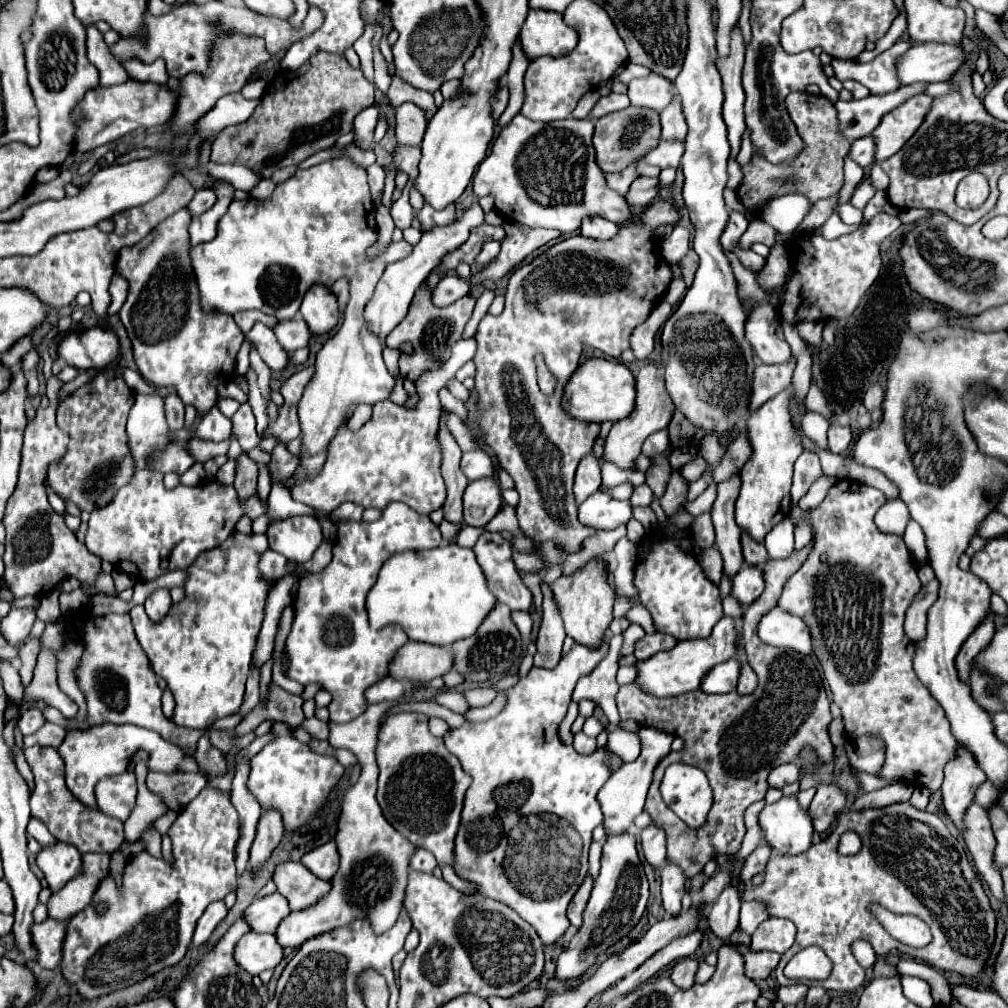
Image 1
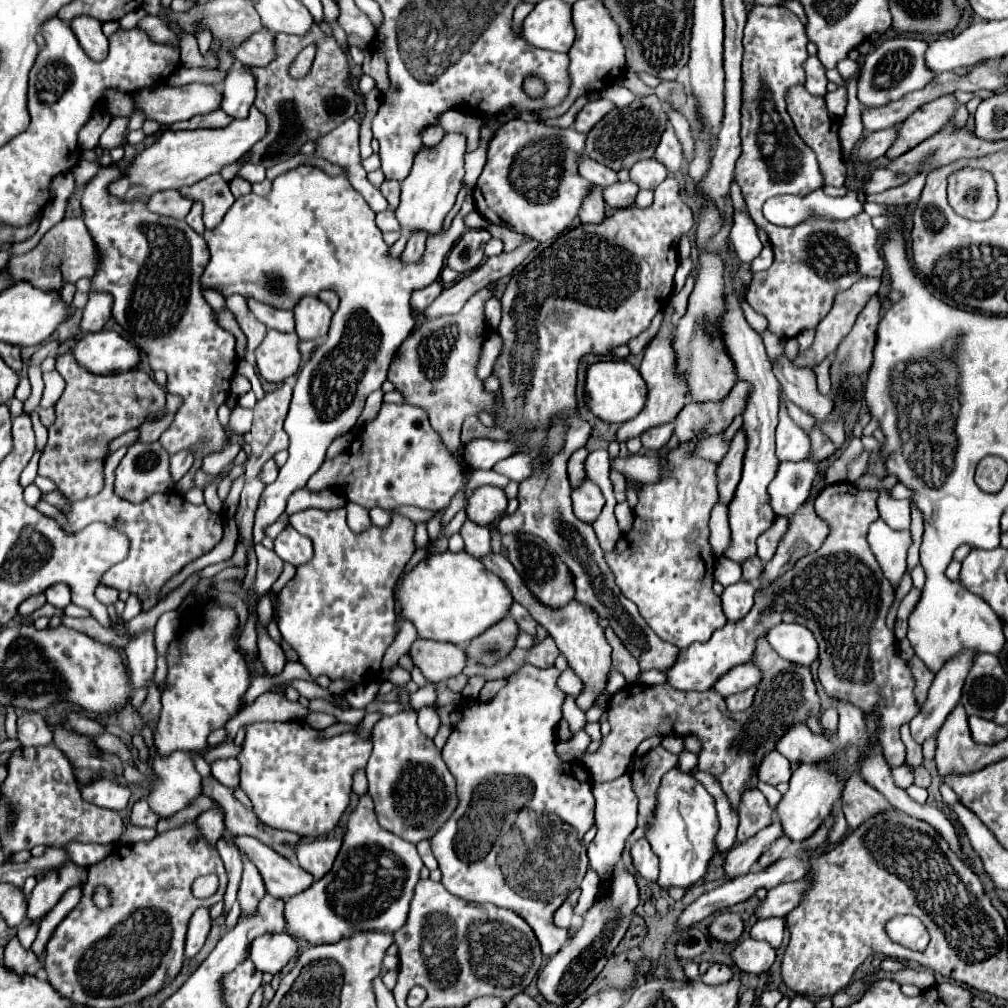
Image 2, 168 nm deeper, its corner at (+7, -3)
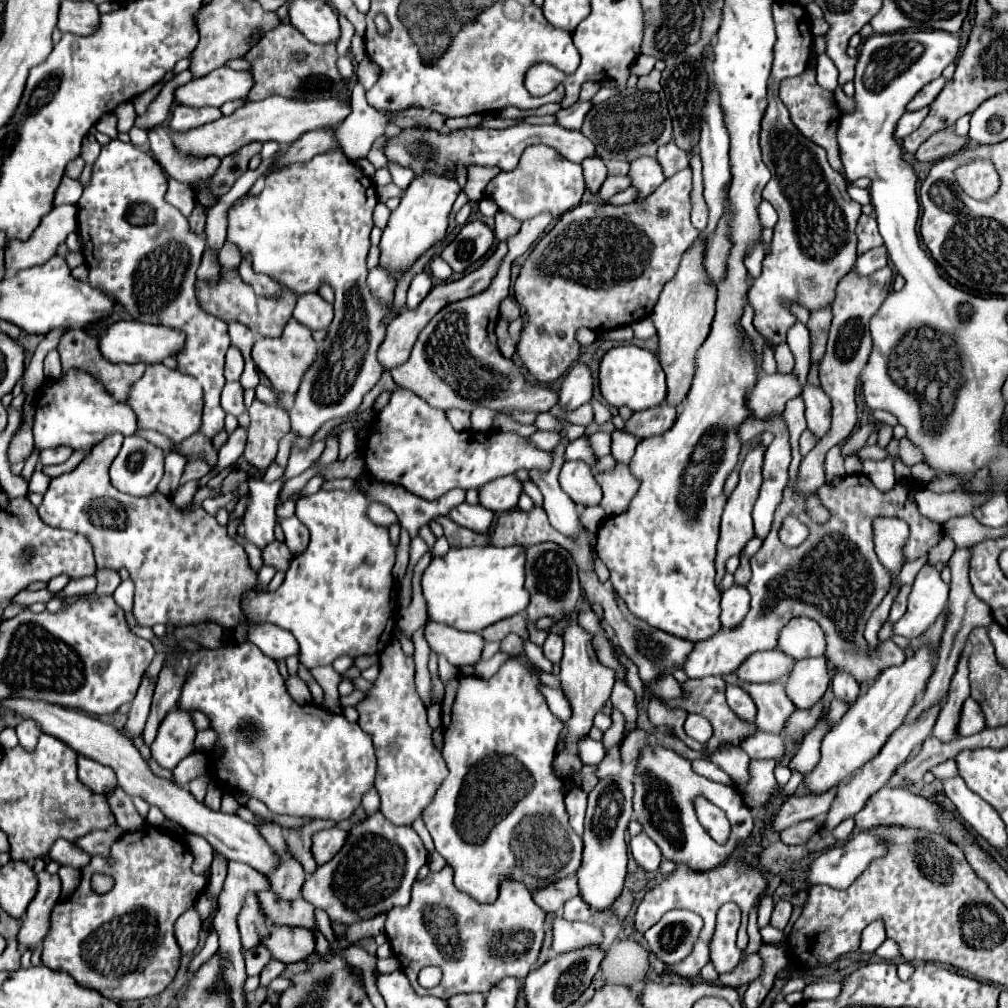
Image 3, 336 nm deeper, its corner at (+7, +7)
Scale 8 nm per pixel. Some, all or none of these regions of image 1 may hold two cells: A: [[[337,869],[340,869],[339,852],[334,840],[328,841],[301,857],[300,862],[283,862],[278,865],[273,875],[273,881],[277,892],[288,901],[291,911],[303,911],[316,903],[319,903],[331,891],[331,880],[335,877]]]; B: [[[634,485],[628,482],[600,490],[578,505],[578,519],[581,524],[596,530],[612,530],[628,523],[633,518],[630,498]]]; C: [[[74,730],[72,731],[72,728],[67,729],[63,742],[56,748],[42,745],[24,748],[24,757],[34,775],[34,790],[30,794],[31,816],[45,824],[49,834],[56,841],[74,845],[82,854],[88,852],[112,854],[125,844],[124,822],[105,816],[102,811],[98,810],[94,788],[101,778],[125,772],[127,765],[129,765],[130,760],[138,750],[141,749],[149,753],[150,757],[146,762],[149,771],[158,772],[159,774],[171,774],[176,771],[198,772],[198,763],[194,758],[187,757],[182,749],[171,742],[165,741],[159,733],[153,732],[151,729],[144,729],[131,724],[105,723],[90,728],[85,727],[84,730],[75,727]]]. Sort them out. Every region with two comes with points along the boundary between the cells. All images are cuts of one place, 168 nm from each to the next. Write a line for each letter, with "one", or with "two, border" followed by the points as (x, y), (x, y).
A: two, border (300, 861), (314, 874), (330, 882)
B: two, border (600, 491), (607, 492), (617, 499), (629, 500)
C: two, border (56, 748), (63, 762), (66, 788), (82, 804), (97, 810)

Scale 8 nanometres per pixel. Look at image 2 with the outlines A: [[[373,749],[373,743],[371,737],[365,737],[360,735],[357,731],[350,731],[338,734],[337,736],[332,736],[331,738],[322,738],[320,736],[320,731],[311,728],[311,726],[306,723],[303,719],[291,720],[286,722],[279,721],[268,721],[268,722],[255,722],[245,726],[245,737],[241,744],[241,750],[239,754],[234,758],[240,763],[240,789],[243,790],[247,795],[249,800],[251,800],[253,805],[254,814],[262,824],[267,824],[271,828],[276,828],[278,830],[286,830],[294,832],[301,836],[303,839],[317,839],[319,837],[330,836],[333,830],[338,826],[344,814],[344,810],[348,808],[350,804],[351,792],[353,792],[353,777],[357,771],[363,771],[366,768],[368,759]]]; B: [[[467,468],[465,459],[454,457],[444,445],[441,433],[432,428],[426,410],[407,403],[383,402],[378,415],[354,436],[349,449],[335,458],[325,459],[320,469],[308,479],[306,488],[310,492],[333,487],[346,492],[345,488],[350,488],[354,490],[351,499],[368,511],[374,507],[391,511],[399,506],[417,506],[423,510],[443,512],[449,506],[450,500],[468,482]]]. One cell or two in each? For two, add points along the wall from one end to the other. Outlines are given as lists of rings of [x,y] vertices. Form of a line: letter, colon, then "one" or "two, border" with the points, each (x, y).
A: one
B: one

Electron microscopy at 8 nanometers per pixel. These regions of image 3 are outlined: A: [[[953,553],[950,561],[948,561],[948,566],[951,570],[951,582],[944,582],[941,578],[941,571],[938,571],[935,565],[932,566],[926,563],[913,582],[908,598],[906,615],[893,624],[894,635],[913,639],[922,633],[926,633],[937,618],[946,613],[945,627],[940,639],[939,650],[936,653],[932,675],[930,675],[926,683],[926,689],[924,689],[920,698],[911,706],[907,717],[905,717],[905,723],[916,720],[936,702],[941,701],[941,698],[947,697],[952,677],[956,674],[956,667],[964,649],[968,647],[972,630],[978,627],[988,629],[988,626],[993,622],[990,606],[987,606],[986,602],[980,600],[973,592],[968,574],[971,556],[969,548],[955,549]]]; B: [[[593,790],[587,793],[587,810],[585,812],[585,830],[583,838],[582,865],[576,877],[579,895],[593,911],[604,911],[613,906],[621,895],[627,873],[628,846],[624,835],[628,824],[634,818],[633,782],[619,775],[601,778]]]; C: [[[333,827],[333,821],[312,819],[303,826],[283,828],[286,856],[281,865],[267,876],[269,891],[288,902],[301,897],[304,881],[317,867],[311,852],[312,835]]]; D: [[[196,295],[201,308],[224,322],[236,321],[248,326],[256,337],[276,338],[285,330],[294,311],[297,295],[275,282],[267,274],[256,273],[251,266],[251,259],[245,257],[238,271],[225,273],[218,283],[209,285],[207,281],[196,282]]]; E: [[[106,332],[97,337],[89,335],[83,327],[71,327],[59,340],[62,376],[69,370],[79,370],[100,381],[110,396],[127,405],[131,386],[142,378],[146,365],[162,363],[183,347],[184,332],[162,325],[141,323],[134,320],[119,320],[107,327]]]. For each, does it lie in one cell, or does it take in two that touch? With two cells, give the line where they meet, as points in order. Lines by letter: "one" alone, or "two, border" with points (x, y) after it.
A: two, border (949, 583), (948, 598), (945, 612)
B: one
C: two, border (286, 856), (288, 854), (293, 857), (307, 875)
D: two, border (236, 271), (241, 279), (257, 295), (262, 297), (277, 297), (283, 287)
E: two, border (97, 337), (97, 348), (101, 355), (110, 362), (143, 362), (147, 364)

